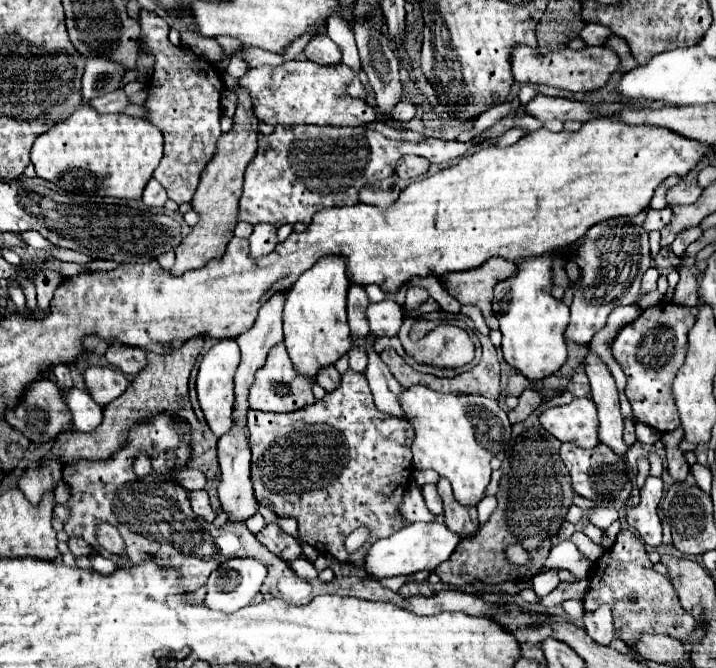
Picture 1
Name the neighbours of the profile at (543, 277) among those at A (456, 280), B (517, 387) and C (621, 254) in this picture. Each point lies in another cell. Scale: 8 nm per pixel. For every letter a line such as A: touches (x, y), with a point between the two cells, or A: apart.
A: touches (493, 295)
B: touches (527, 378)
C: touches (567, 323)

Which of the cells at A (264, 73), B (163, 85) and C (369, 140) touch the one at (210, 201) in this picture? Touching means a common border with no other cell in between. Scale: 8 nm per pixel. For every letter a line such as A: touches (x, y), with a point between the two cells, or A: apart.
A: touches (254, 112)
B: touches (205, 166)
C: touches (244, 177)

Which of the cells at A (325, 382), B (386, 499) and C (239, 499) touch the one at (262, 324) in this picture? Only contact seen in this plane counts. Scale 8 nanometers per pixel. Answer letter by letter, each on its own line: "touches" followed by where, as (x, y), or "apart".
A: apart
B: touches (246, 421)
C: touches (240, 427)

